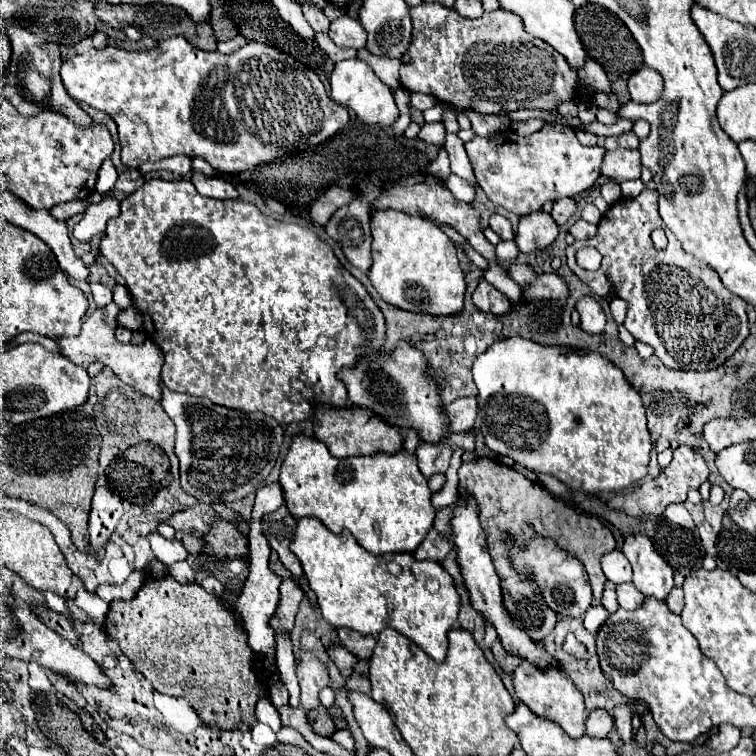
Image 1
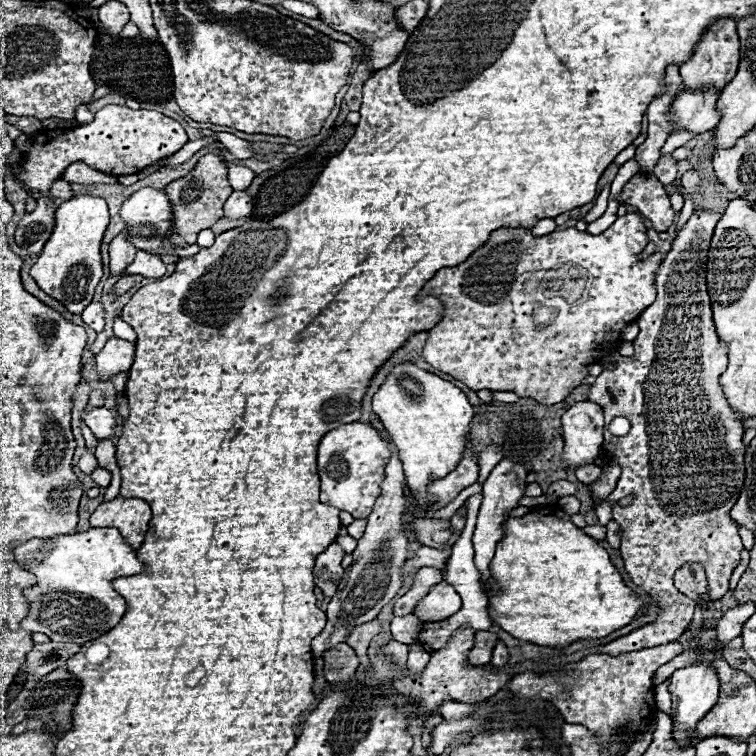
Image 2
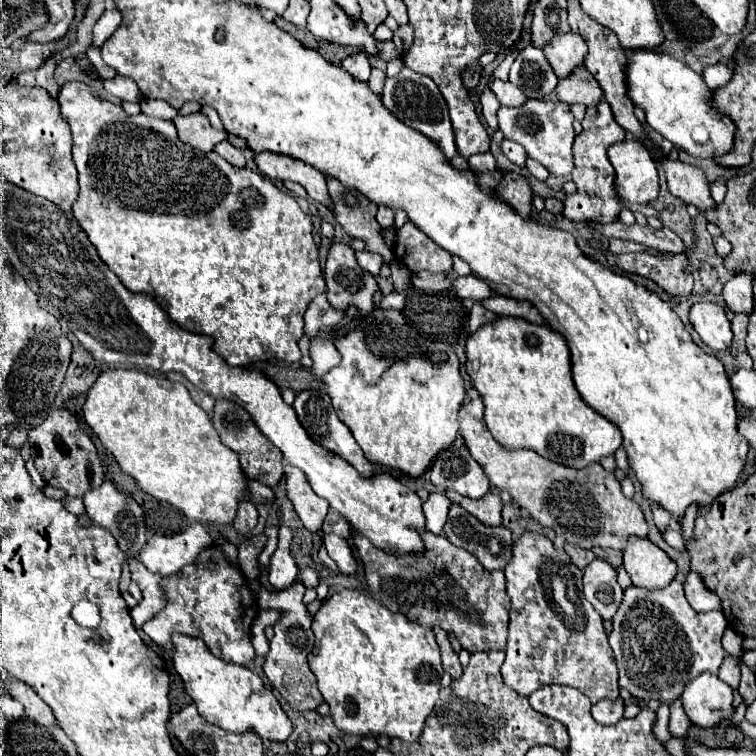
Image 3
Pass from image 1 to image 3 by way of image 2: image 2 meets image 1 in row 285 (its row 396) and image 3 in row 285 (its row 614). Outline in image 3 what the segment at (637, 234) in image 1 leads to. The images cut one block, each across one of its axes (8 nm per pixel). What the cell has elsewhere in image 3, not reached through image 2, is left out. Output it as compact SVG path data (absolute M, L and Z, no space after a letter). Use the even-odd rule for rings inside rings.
M620 254L616 256L616 266L624 268L624 272L638 274L656 282L662 290L670 294L690 294L692 292L692 276L684 272L686 256L672 256L672 254Z

